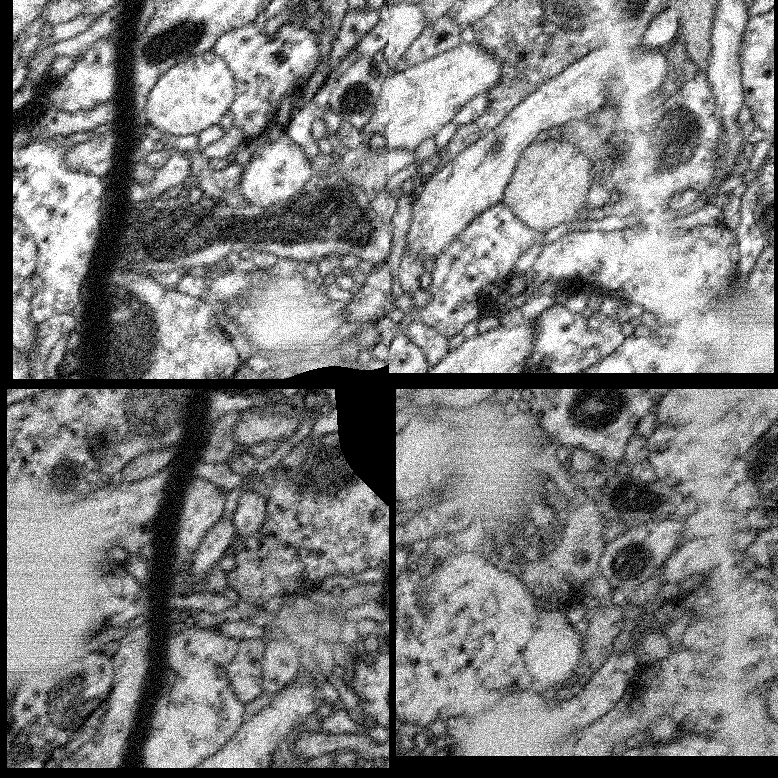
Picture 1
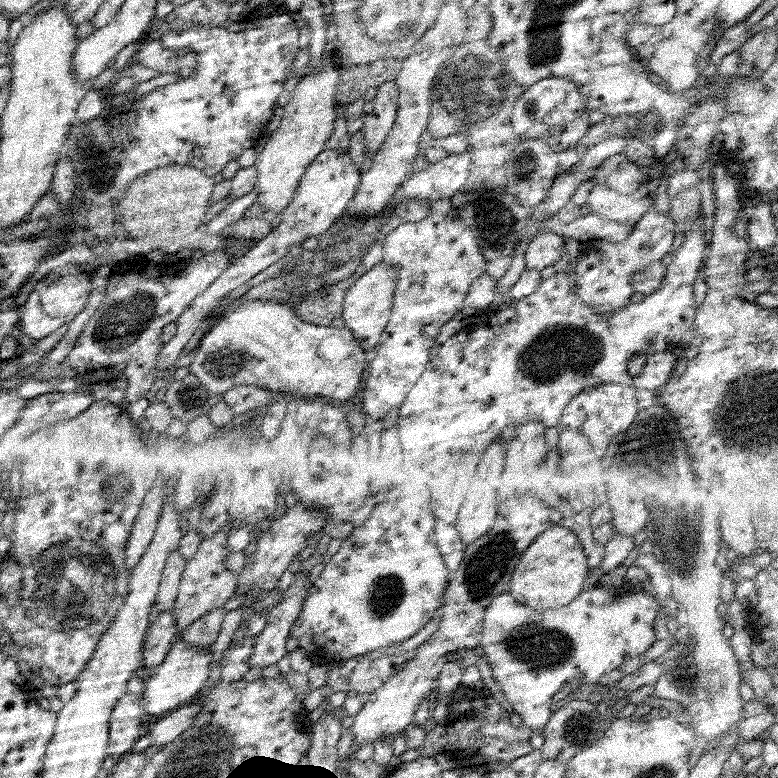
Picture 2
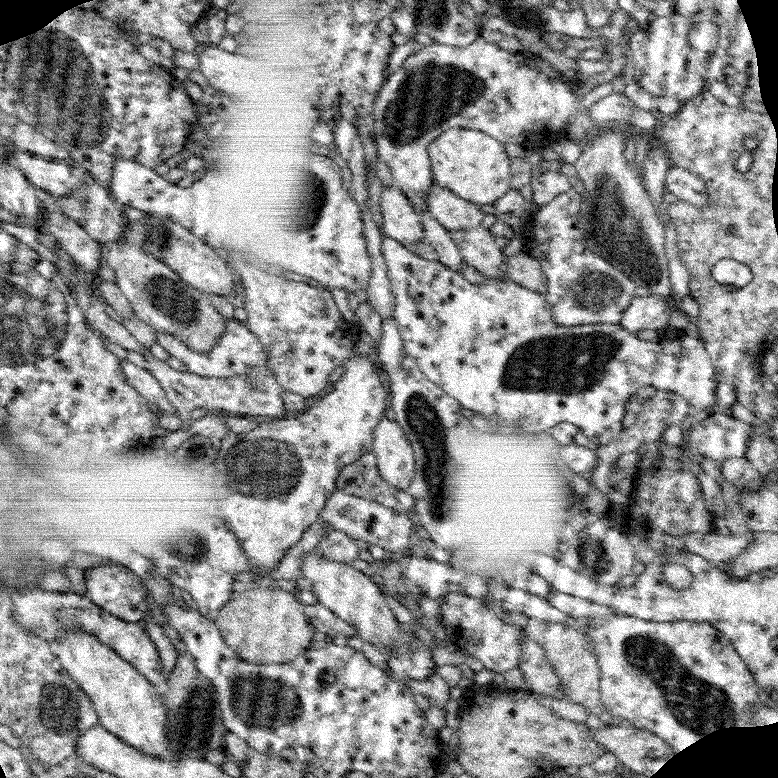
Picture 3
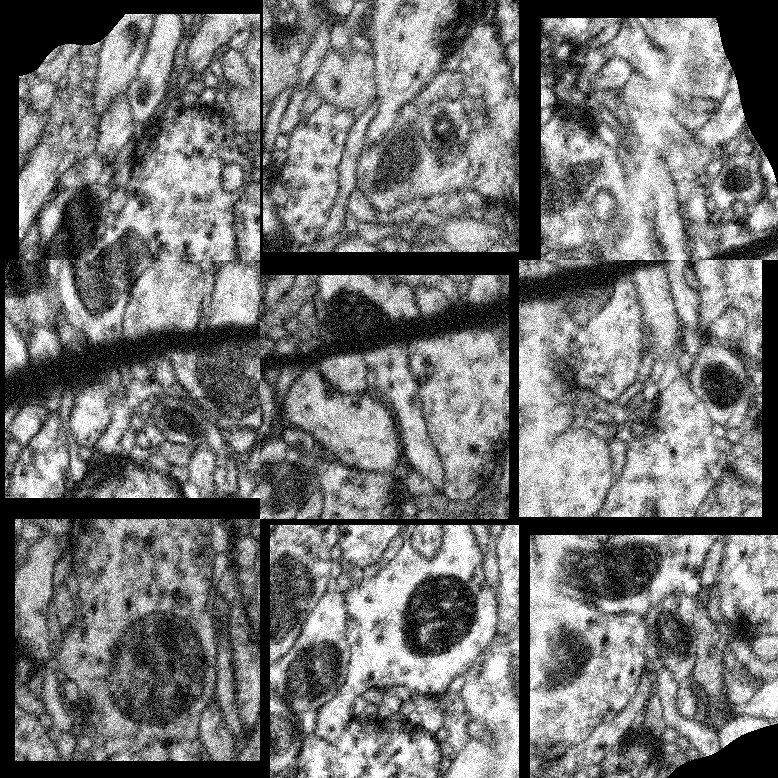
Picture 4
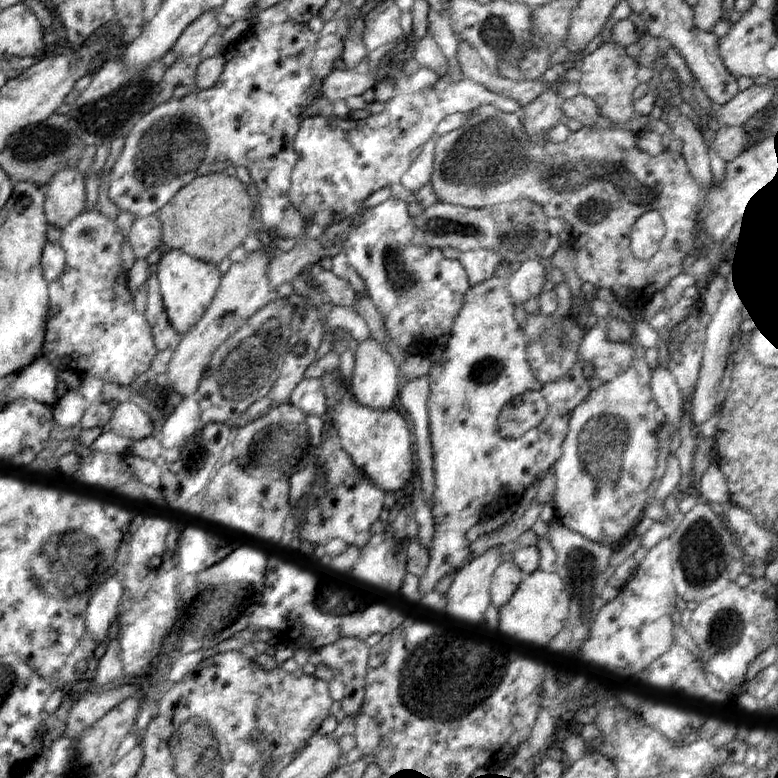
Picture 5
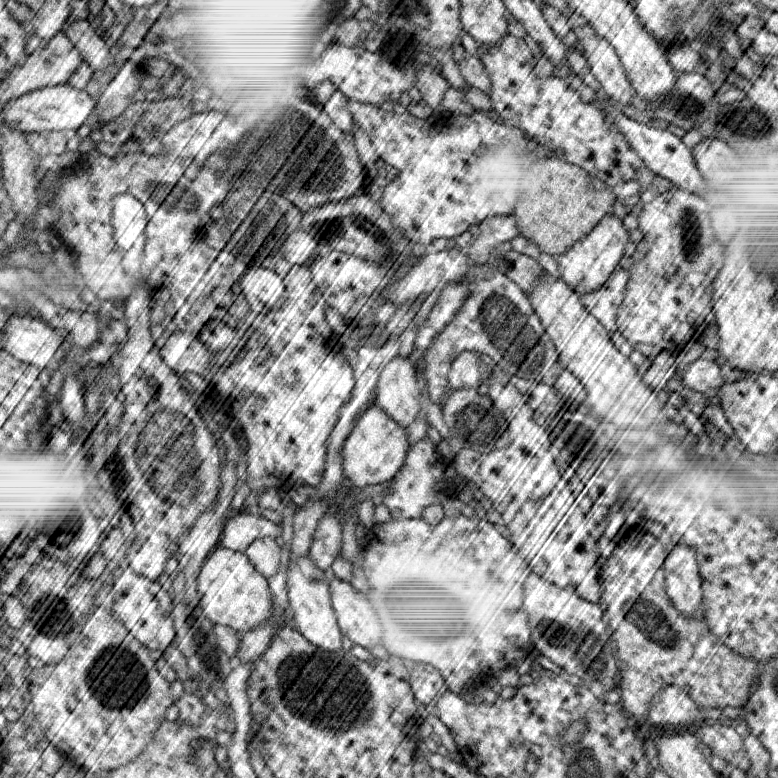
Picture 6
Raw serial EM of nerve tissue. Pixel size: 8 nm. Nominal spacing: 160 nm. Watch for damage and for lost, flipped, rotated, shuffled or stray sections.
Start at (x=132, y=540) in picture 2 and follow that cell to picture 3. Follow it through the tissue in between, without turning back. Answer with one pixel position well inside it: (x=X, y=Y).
(x=146, y=383)

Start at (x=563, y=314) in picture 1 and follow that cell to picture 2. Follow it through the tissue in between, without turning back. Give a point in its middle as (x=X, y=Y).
(x=330, y=181)

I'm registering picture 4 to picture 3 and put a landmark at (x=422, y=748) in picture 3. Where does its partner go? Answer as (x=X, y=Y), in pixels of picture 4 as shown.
(x=206, y=137)

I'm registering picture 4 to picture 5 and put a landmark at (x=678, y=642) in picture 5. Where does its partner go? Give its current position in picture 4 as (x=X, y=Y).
(x=724, y=456)

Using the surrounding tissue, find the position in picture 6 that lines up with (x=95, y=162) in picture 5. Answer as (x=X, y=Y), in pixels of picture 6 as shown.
(x=678, y=147)

